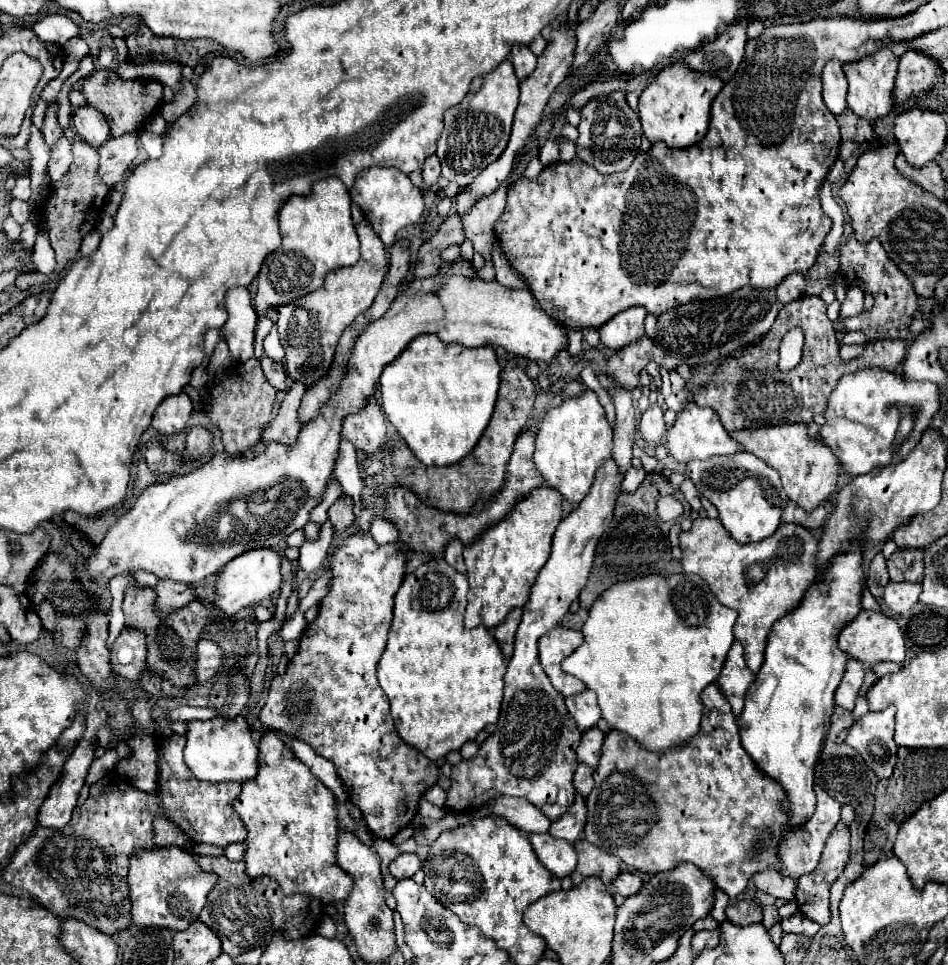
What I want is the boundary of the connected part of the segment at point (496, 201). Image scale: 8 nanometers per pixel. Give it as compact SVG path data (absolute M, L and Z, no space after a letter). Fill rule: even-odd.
M504 182L496 192L478 200L470 214L462 218L464 236L474 244L474 250L480 252L486 261L485 266L477 273L486 281L495 279L495 270L490 254L490 246L494 244L494 224L504 212L504 196L510 182Z

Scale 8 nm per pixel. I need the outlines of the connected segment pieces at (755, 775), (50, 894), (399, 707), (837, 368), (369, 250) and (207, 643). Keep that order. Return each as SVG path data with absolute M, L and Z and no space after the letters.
M718 684L704 688L702 704L704 714L700 732L692 740L672 746L666 752L644 752L630 736L618 730L606 734L600 762L594 770L596 786L586 798L588 822L584 838L606 852L614 852L628 868L648 874L668 872L680 862L692 862L720 890L730 898L736 898L746 890L754 872L762 872L768 866L780 871L782 865L774 852L778 836L790 820L790 802L780 782L760 772L742 748L736 716Z
M172 734L162 738L156 744L158 750L158 788L154 794L140 792L138 788L126 784L126 780L112 780L112 774L104 776L96 784L90 786L88 800L78 806L72 814L72 820L62 830L36 828L34 834L18 846L12 862L4 868L2 878L26 892L30 892L44 908L56 914L62 920L78 920L84 924L92 924L92 928L104 934L116 934L126 930L132 924L132 902L130 888L126 882L128 864L134 850L154 850L154 818L164 816L174 822L195 843L214 844L224 848L232 842L244 842L248 832L240 820L240 816L232 808L232 800L240 794L240 782L202 782L198 780L190 768L186 768L182 750L186 744L186 736Z
M432 558L416 572L408 574L396 592L388 646L378 662L378 682L390 700L392 718L400 738L434 762L452 750L460 750L466 740L474 740L486 724L494 724L500 716L504 698L506 662L502 650L490 630L482 626L474 630L464 628L466 594L468 578L448 566L442 558Z
M804 296L790 304L786 304L778 318L782 326L768 332L762 342L748 348L740 358L730 358L722 362L716 370L714 380L710 382L704 392L700 390L695 396L694 402L699 406L710 406L720 416L722 426L728 434L734 434L738 430L746 428L764 428L764 426L778 426L786 422L814 422L816 414L826 412L828 396L836 388L838 380L846 372L864 370L864 368L886 368L886 370L898 370L904 356L906 356L906 342L904 340L874 340L868 342L866 352L860 358L854 358L850 362L842 362L838 358L838 340L834 336L834 330L830 328L812 328L804 330L806 346L800 364L790 372L778 372L778 344L780 338L788 332L788 324L784 322L812 322L804 326L822 326L814 322L830 322L826 316L826 304L818 296Z
M360 222L356 226L356 232L360 236L362 250L360 250L360 260L354 266L332 272L330 276L326 276L324 288L278 308L280 318L276 322L276 328L280 334L282 348L286 352L284 368L292 370L294 374L302 374L294 376L296 382L308 384L308 378L320 380L322 376L328 374L328 370L332 368L332 358L338 338L358 314L366 312L372 306L380 290L380 284L388 272L388 256L384 244L378 240L378 236L374 236L370 224Z
M200 640L196 648L198 660L196 660L196 676L198 682L206 682L212 676L216 676L224 664L224 650L218 646L216 640Z

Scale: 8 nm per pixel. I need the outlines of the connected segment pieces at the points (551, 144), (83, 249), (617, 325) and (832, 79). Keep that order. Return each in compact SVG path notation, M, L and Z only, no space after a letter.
M552 139L546 141L540 149L539 160L544 166L549 166L559 161L559 147L556 141Z
M98 230L88 232L88 234L84 236L82 244L80 244L80 254L82 254L82 256L92 254L92 252L98 248L98 242L100 242L100 232L98 232Z
M630 308L610 318L606 324L598 328L602 344L612 350L622 350L628 344L638 342L638 338L642 338L644 334L644 318L644 308Z
M830 60L822 70L822 82L824 82L822 98L826 108L832 114L842 114L846 110L846 92L848 92L846 76L842 72L842 62Z

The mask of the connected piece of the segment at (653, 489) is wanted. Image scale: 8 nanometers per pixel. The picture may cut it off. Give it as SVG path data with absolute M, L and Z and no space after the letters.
M648 474L636 492L620 492L620 496L616 498L612 526L598 544L588 584L582 588L578 596L580 608L588 610L598 598L598 594L602 594L606 588L610 588L616 582L654 574L654 572L664 574L664 576L684 572L680 560L672 558L672 546L668 542L670 526L656 516L658 498L668 496L668 494L680 496L680 492L674 490L662 474Z

